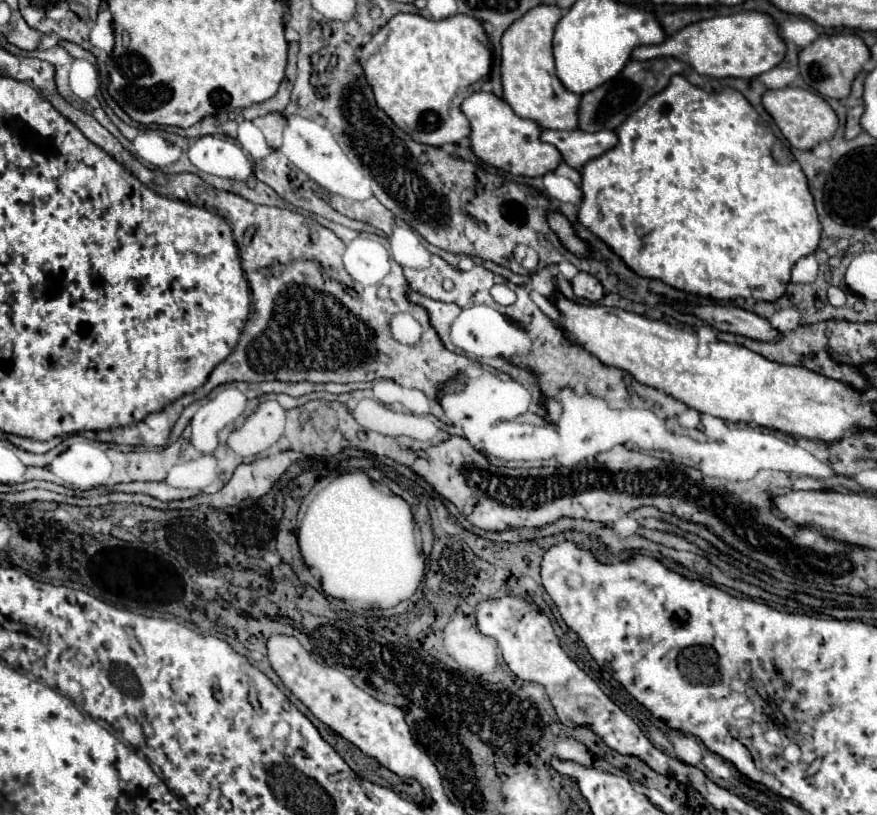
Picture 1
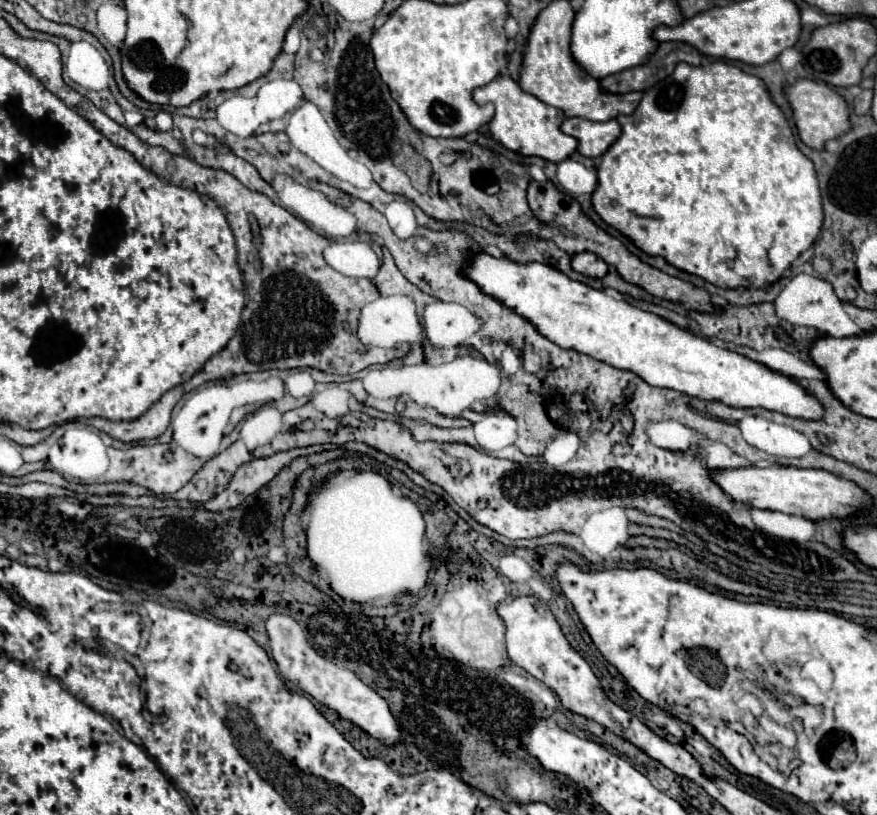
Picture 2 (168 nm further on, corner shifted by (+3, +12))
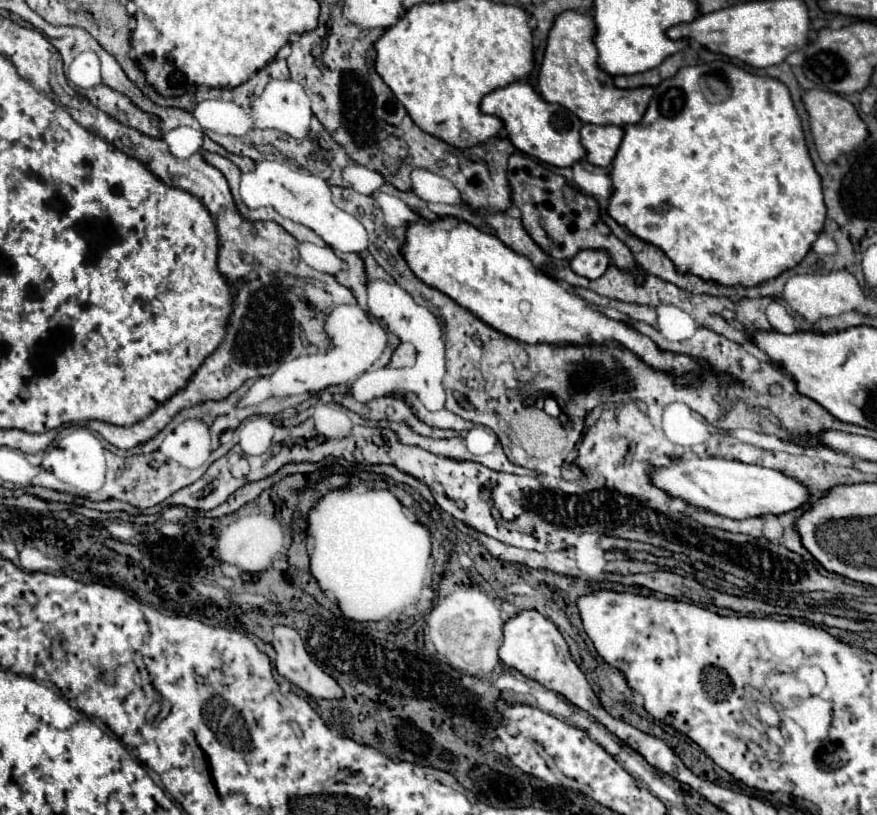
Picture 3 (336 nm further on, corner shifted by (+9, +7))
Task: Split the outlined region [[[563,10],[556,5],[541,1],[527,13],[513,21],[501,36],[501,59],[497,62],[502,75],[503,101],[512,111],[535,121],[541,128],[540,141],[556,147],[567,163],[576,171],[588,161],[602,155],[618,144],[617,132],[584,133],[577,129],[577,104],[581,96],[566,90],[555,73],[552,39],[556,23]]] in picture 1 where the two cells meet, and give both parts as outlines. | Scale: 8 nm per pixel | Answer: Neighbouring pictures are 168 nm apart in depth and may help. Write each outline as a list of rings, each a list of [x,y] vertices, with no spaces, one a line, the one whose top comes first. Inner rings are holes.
[[[541,1],[513,21],[501,36],[502,57],[497,67],[502,75],[503,101],[518,117],[535,121],[541,130],[577,129],[577,104],[581,96],[567,91],[560,83],[552,51],[554,28],[562,14],[563,10],[556,5]]]
[[[544,129],[540,133],[540,141],[556,147],[562,162],[579,172],[585,163],[618,144],[617,132],[584,133],[578,129]]]

